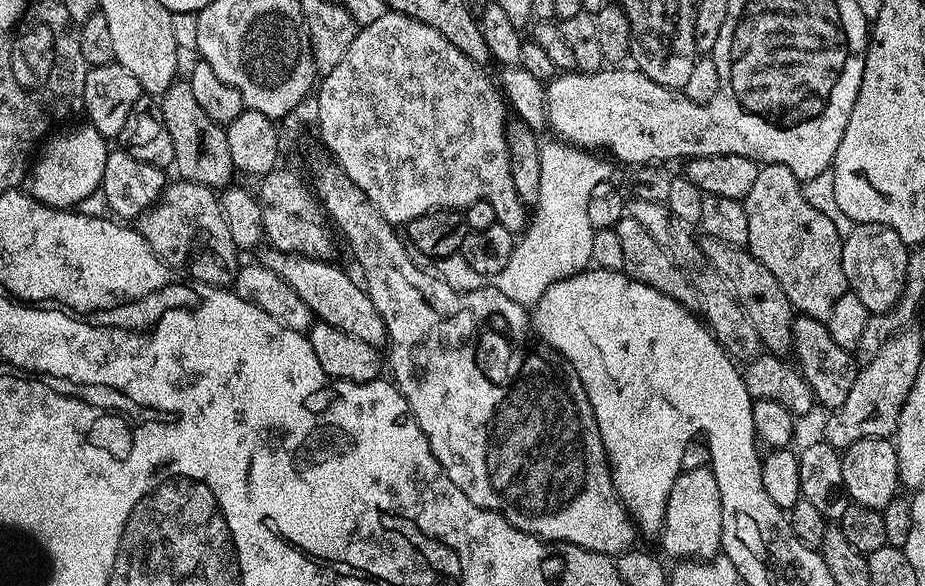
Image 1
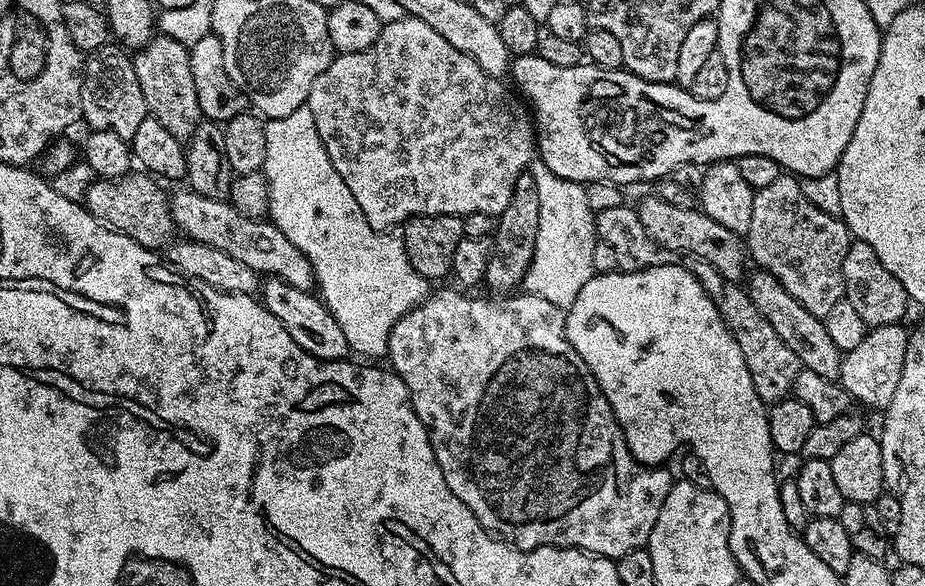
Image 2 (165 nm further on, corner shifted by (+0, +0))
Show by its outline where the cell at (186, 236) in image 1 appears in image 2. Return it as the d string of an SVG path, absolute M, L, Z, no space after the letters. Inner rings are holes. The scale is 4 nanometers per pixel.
M136 175L119 176L116 180L93 179L88 193L82 197L82 203L96 221L127 238L133 245L144 250L163 249L173 239L174 233L169 197L166 192L164 196L163 190L159 188L161 185L151 175Z

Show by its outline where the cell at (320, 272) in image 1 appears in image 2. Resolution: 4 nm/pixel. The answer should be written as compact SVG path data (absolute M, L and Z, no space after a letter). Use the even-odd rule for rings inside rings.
M191 190L171 193L170 207L172 223L180 228L185 237L197 240L206 246L215 246L222 254L230 254L230 258L238 258L250 266L261 277L276 276L286 282L289 288L309 291L316 283L316 275L312 273L310 262L296 246L278 230L275 224L267 219L251 220L240 212L237 205L228 200L206 198Z

